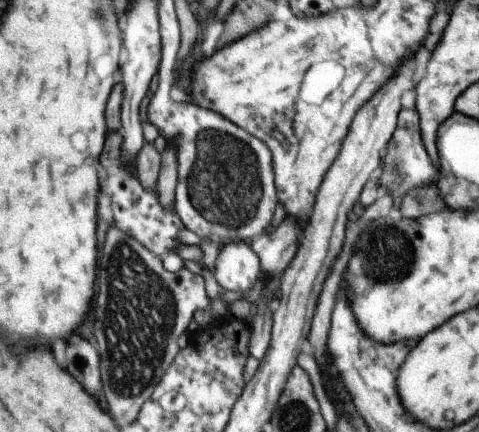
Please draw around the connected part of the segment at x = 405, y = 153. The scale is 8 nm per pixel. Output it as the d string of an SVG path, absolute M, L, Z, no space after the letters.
M415 109L399 110L395 130L391 134L391 140L387 142L387 154L383 156L383 166L380 166L377 175L377 182L381 192L387 192L390 196L396 192L395 194L400 194L400 197L402 197L409 190L431 186L431 184L438 181L438 177L438 171L435 170L435 166L431 164L431 160L429 160L425 152L420 133L419 119L416 116Z

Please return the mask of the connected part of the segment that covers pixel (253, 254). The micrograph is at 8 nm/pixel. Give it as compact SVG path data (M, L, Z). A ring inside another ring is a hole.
M251 242L222 243L216 258L214 273L223 289L240 290L249 294L261 276L262 259Z

